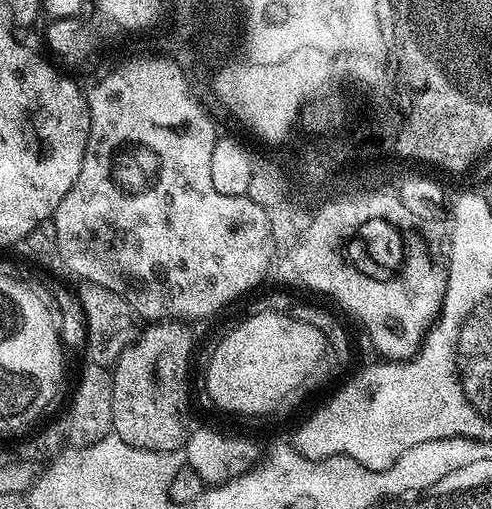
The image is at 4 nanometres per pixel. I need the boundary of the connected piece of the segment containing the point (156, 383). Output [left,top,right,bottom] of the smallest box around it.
[112,321,192,451]

